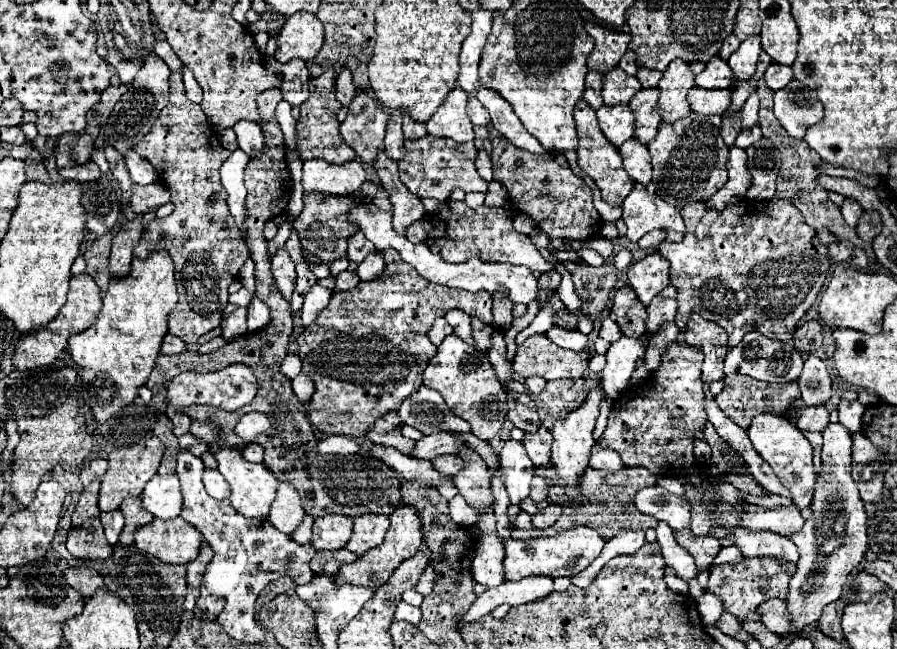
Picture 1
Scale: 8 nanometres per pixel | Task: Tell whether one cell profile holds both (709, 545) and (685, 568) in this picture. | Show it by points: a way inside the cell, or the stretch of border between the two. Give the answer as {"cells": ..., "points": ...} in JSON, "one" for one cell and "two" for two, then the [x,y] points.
{"cells":"two","points":[[674,531],[679,546],[686,548],[691,553],[700,571]]}

